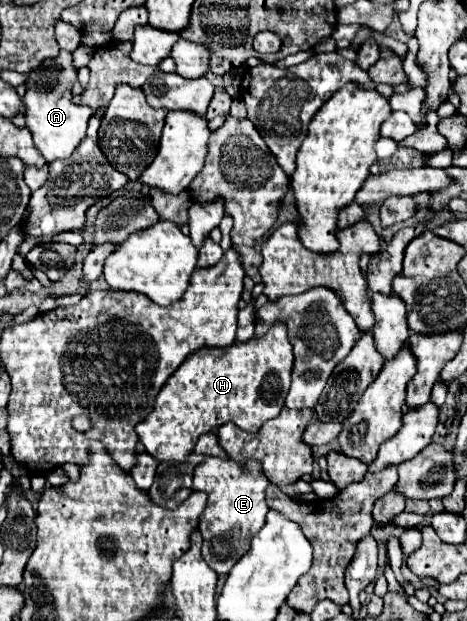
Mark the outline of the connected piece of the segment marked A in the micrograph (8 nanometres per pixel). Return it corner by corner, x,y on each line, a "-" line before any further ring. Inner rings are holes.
63,49
55,61
47,63
47,67
31,71
27,75
29,75
29,83
23,101
27,105
25,119
27,119
27,129
33,135
33,143
37,145
45,161
71,157
75,147
85,139
87,121
91,117
89,107
73,103
71,85
77,79
77,73
71,65
71,53

